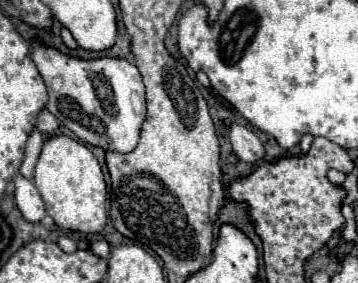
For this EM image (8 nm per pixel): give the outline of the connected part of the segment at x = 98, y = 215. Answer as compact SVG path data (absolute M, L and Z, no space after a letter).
M56 135L48 139L36 163L36 173L32 181L36 183L36 189L46 203L46 213L60 229L78 233L98 233L104 229L108 219L106 181L96 157L80 141L74 141L66 135Z

